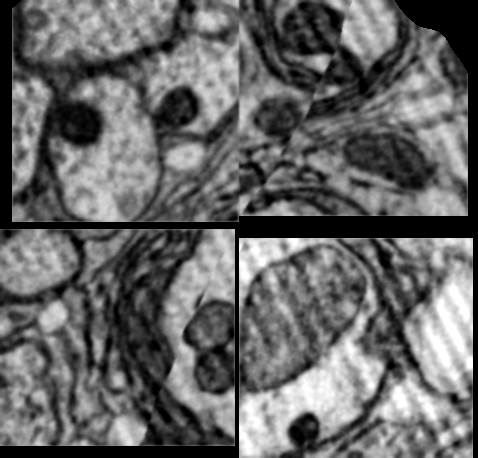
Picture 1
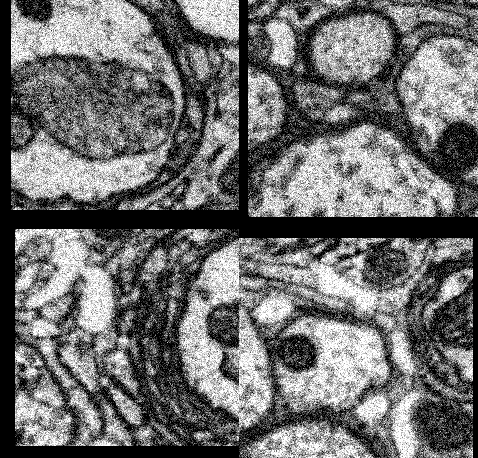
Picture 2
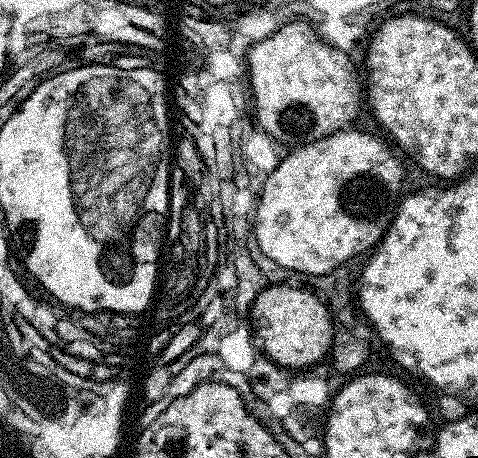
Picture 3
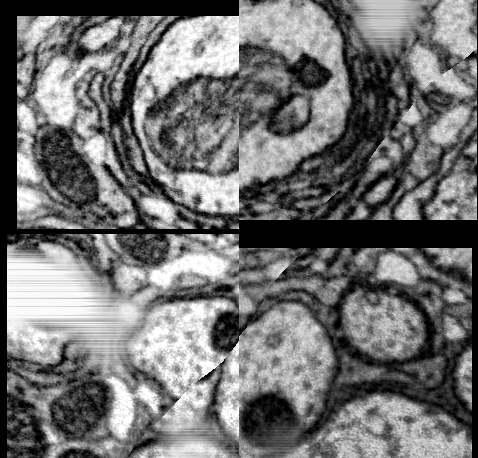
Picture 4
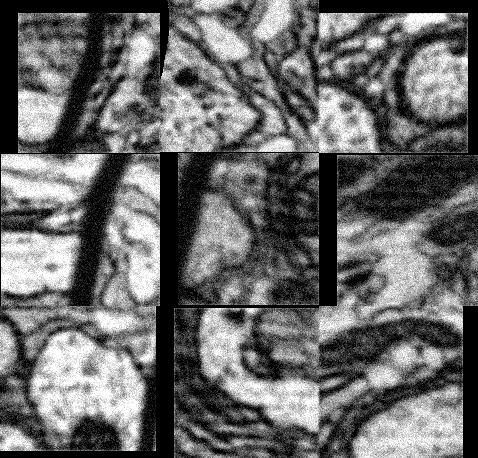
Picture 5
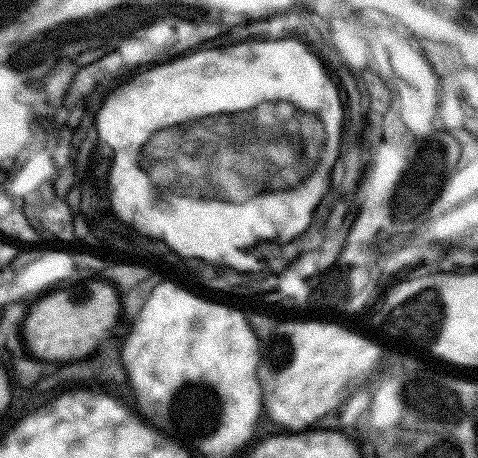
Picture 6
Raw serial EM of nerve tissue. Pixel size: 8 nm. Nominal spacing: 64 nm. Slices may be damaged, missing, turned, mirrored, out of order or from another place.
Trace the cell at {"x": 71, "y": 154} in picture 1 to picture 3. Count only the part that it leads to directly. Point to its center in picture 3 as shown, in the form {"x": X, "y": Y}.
{"x": 327, "y": 201}

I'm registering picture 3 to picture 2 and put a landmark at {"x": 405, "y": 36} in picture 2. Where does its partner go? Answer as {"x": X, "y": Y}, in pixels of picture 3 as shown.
{"x": 267, "y": 278}

